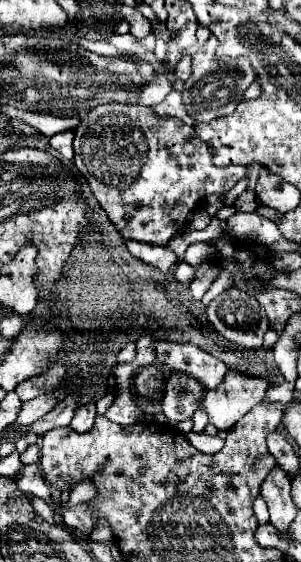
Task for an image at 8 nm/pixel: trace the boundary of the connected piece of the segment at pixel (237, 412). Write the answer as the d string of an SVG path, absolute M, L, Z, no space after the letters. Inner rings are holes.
M230 369L228 377L222 379L216 389L204 391L200 409L208 413L208 419L216 429L228 431L248 411L252 411L252 407L264 403L268 387L270 383L264 377L250 377Z

